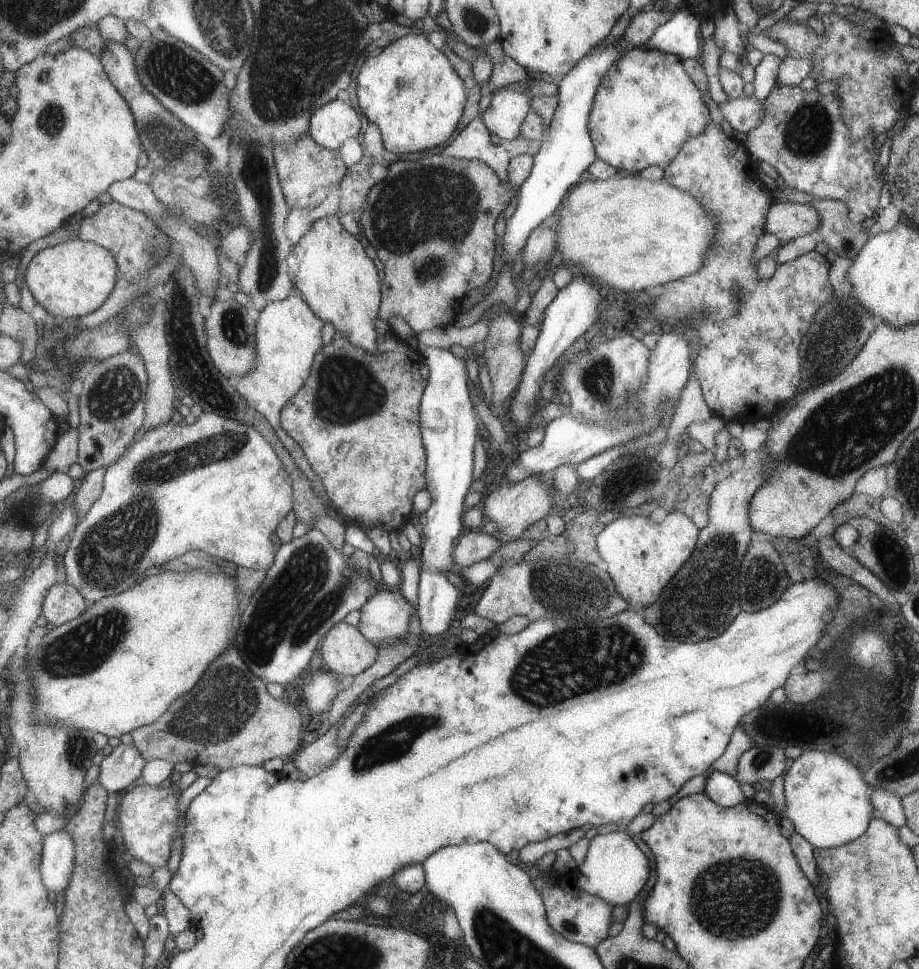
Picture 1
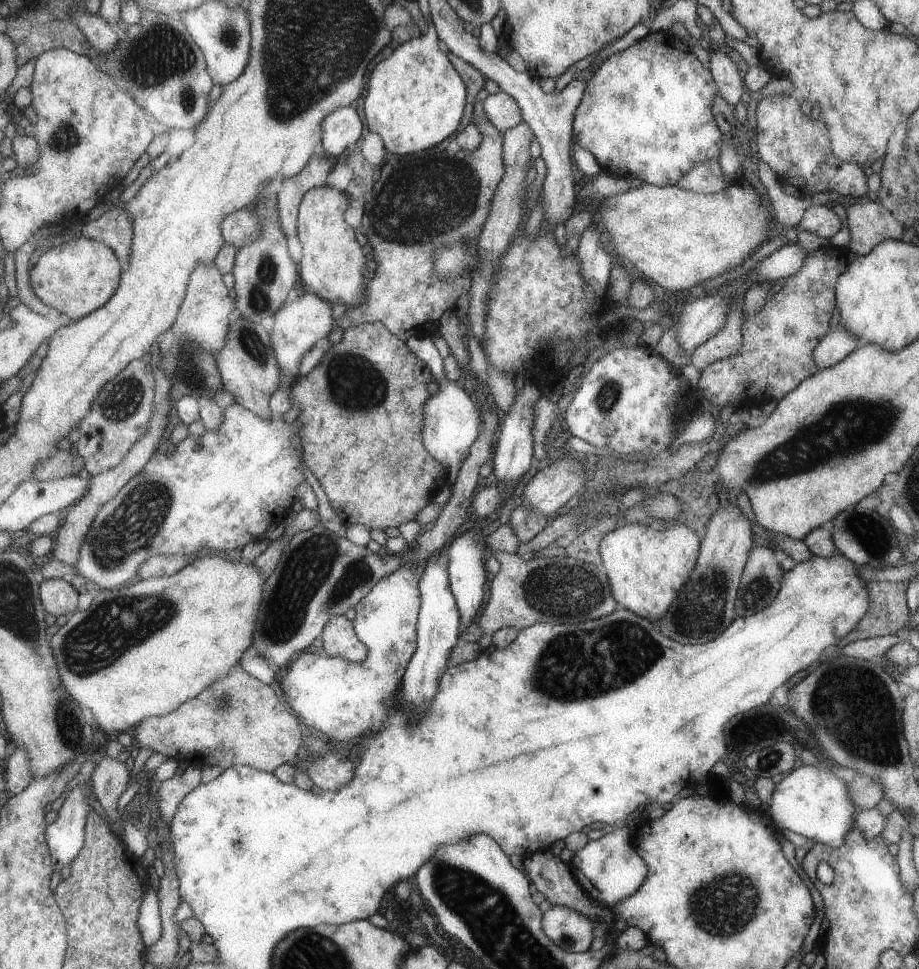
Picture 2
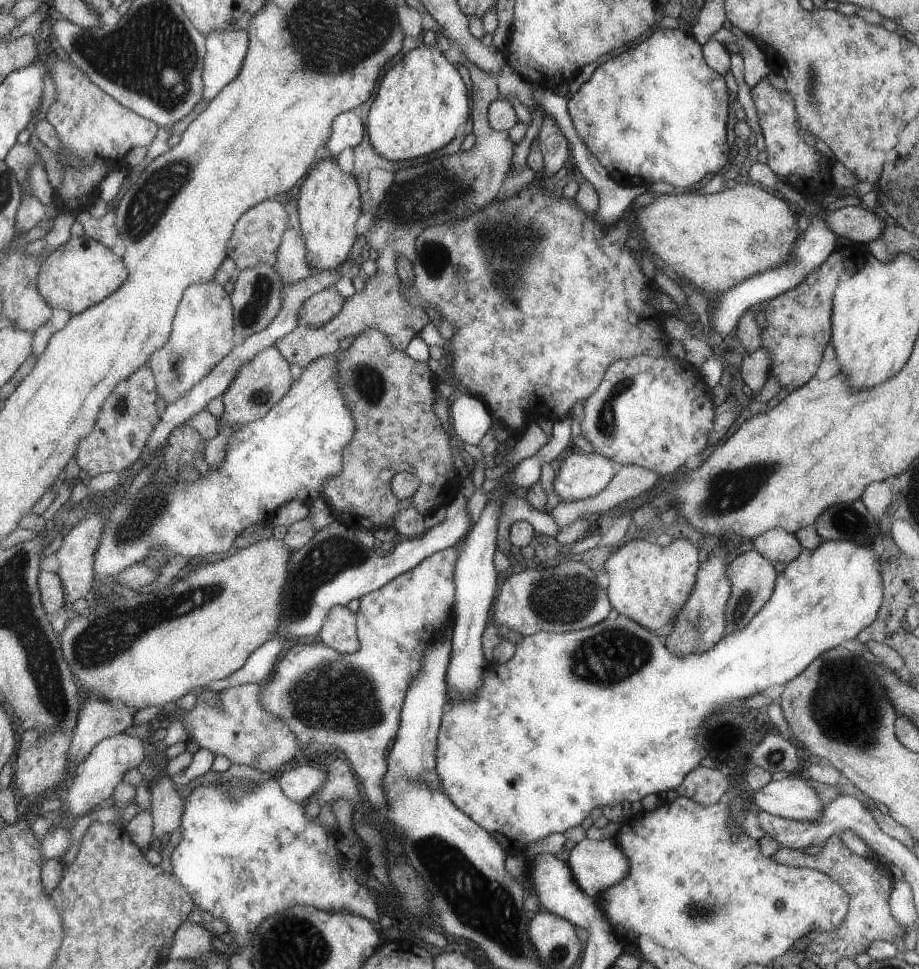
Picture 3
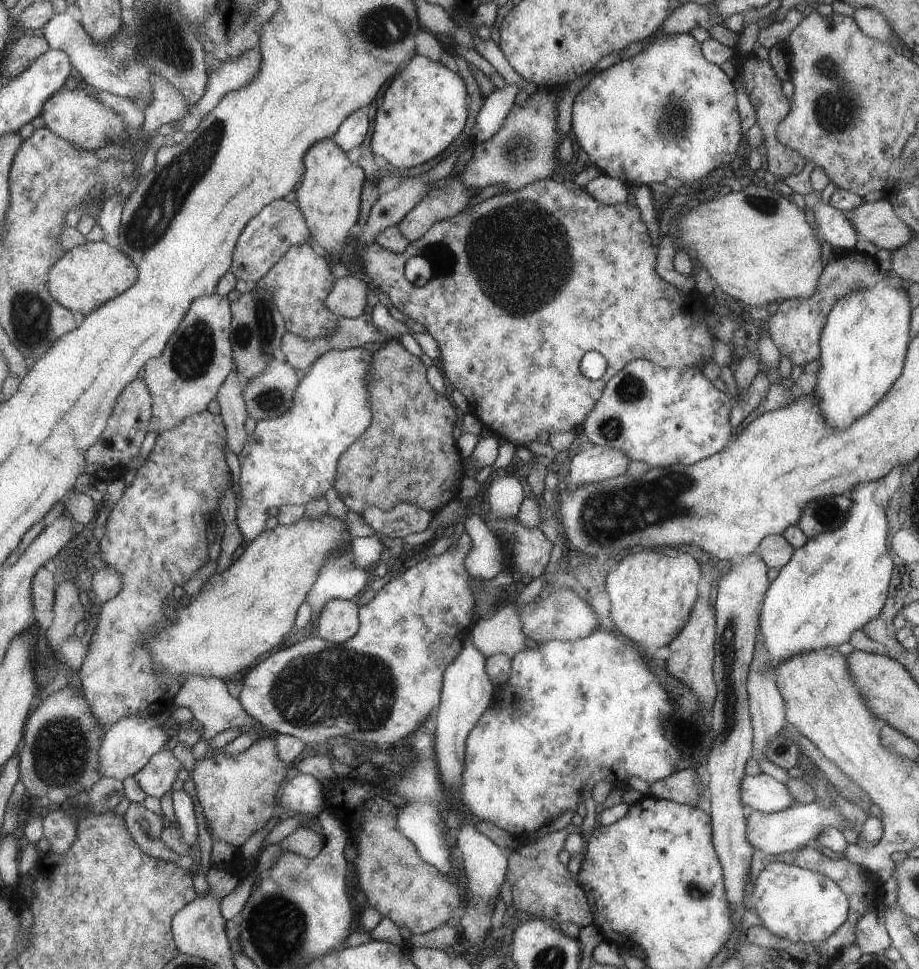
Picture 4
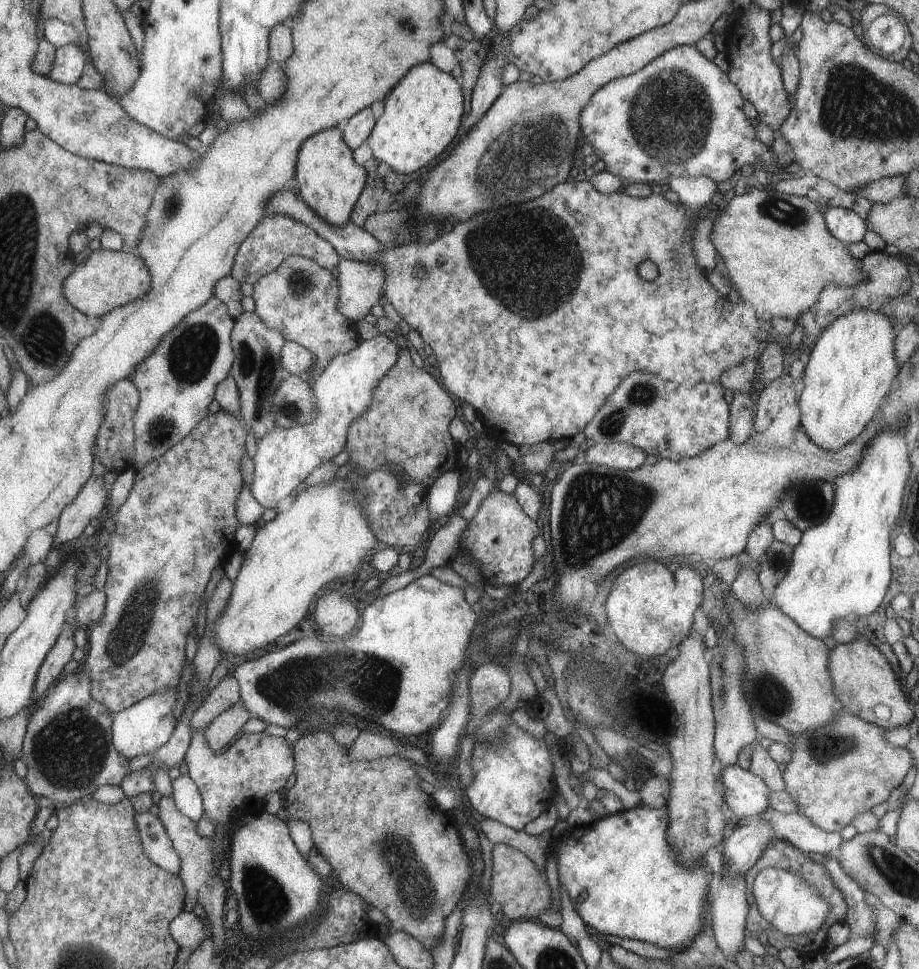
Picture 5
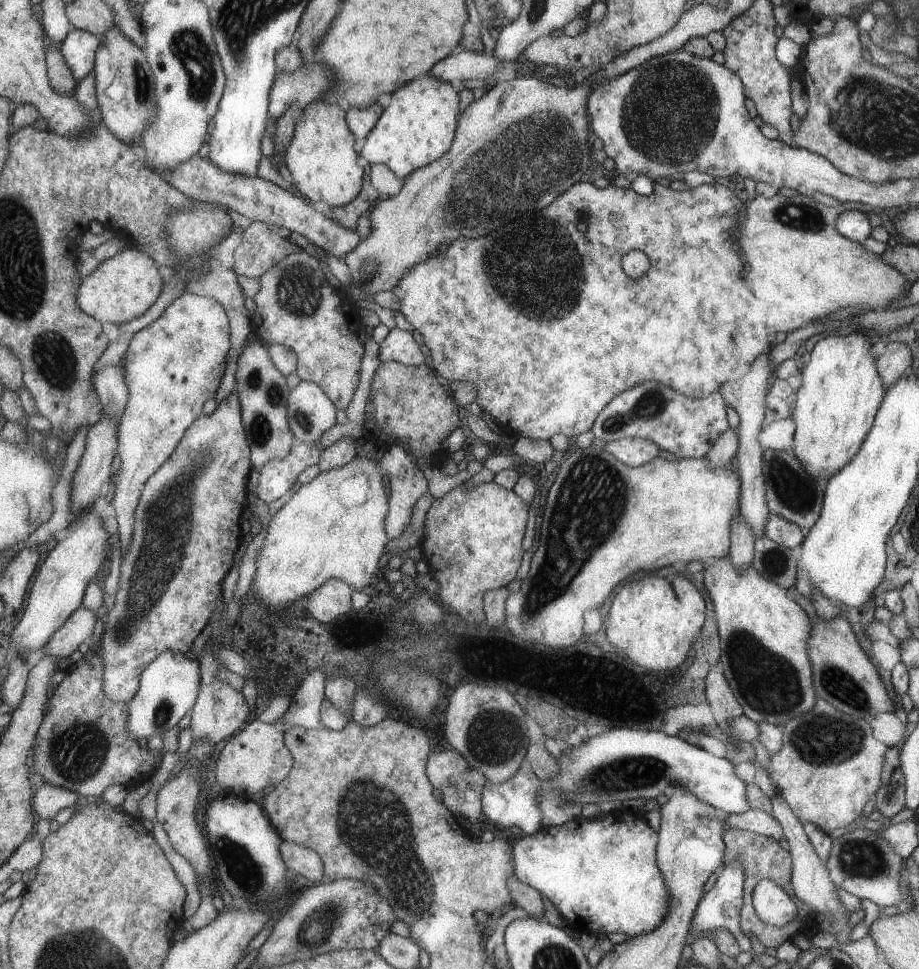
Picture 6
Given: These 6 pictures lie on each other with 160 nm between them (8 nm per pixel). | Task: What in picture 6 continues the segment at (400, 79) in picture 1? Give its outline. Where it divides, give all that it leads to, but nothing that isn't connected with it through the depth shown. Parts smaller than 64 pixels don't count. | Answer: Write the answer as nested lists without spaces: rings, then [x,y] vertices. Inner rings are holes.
[[[419,76],[395,89],[384,102],[386,107],[376,125],[365,137],[360,150],[364,163],[384,164],[404,179],[447,153],[456,134],[457,94],[448,82]]]

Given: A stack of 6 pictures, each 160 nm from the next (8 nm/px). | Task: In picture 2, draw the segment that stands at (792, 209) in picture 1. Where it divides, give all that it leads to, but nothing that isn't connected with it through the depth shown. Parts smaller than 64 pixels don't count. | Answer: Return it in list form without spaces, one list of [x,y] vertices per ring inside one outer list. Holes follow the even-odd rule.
[[[826,202],[807,207],[798,223],[803,230],[826,239],[830,239],[842,227],[839,216],[834,210],[826,208]]]

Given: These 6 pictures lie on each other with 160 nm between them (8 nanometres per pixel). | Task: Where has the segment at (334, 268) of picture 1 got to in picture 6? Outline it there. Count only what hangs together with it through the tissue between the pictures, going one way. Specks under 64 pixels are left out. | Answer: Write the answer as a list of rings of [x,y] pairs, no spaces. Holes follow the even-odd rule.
[[[311,101],[302,110],[302,118],[294,126],[294,135],[284,152],[284,165],[293,179],[296,193],[319,208],[347,205],[359,194],[363,168],[355,164],[353,133],[337,103]]]

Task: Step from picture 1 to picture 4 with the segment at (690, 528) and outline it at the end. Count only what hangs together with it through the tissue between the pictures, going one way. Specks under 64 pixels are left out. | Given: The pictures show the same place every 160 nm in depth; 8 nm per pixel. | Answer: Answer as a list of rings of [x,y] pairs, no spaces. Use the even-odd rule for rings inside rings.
[[[660,549],[627,554],[604,580],[603,590],[610,602],[609,626],[623,638],[639,645],[638,648],[659,648],[669,644],[684,628],[693,611],[697,580],[699,566],[690,554],[680,552],[675,557],[667,557]]]

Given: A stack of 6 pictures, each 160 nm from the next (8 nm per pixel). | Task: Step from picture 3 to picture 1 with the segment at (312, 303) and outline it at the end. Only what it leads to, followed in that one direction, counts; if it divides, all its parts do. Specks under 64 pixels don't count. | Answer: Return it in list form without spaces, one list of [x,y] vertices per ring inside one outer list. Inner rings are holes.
[[[295,291],[287,298],[267,303],[258,313],[259,316],[254,327],[254,337],[256,338],[254,366],[245,377],[233,379],[232,382],[235,386],[234,389],[256,411],[259,411],[267,422],[271,422],[273,430],[281,432],[281,428],[279,428],[280,410],[284,408],[289,398],[304,385],[309,376],[309,366],[312,366],[313,357],[322,347],[321,326],[323,326],[323,321],[309,308],[304,298]]]

